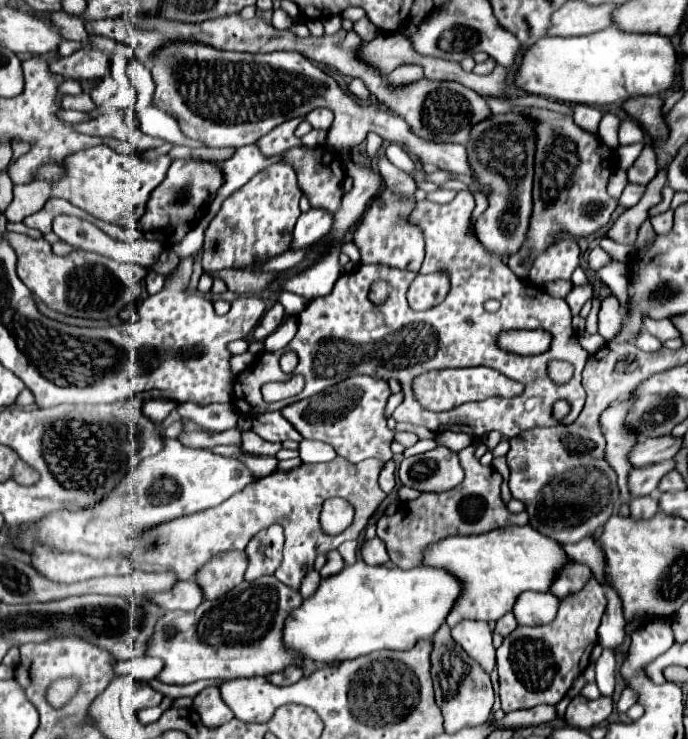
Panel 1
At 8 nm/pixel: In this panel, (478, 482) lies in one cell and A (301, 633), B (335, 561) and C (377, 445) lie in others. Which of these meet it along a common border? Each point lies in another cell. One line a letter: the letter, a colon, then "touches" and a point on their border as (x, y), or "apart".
A: touches (408, 568)
B: apart
C: apart

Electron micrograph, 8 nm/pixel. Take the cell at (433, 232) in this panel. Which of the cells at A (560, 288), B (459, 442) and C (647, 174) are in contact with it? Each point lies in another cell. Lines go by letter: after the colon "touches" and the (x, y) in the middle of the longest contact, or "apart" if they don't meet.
A: touches (551, 294)
B: touches (462, 433)
C: apart

